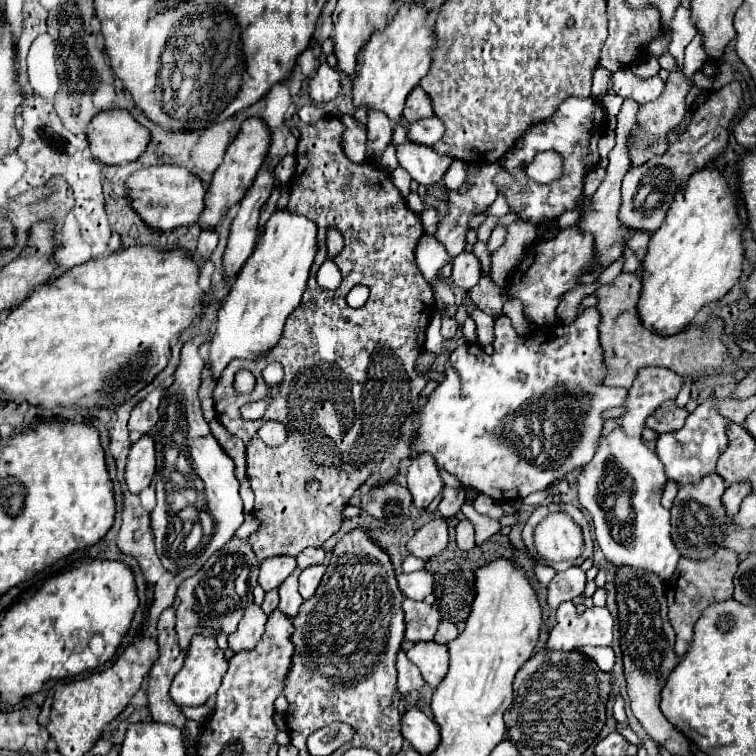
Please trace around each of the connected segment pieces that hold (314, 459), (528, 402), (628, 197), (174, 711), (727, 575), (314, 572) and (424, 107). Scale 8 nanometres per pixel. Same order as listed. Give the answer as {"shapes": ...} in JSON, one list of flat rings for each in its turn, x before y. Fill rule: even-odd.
{"shapes":[[[324,116,314,124,298,122,298,128,300,140,295,154,296,172,288,184,290,202,286,210,302,214,318,226,318,250,310,270,308,286,302,294,298,310,294,310,294,314,290,314,290,318,286,320,278,346,274,346,274,350,270,350,270,354,266,358,260,358,258,362,230,362,214,390,216,418,232,436,238,436,246,444,246,472,256,496,252,514,260,520,260,528,248,536,248,544,254,550,258,562,272,556,296,558,308,546,324,546,324,542,340,530,344,506,348,506,354,492,370,478,378,462,384,460,388,448,396,444,400,436,400,426,414,412,418,396,426,386,426,378,414,372,414,362,424,348,424,332,428,326,428,318,434,310,432,288,424,280,414,258,414,248,418,238,424,234,424,228,420,216,406,206,406,200,392,184,390,174,372,164,352,164,346,158,342,150,342,122,338,118],[326,226,336,226,344,234,344,250,334,258,342,274,342,282,336,290,324,290,316,286,316,272,328,258,324,246],[356,284,368,286,370,298,362,308,354,310,346,304,344,298,348,290],[270,362,278,362,284,368,280,392,270,404,270,408,266,408,262,420,246,422,242,420,238,410,250,400,262,400,268,396,270,388,262,378,262,370],[238,370,250,370,256,378,256,386,248,396,234,390,234,376],[272,418,286,424,290,430,290,440,280,446,266,446,256,436,258,428],[308,478,318,478,318,496,310,496,304,490]],[[596,308,580,310,574,324,562,326,562,332,560,332,562,336,552,336,548,342,528,342,528,340,524,340,516,334,516,330,512,328,508,316,496,318,496,348,494,348,492,356,480,356,480,346,478,344,468,346,466,343,458,346,450,354,450,358,446,362,444,380,428,396,426,406,416,412,420,424,416,428,410,458,428,452,436,460,436,466,440,470,446,470,446,472,454,474,462,482,464,488,474,488,476,492,488,494,496,502,512,502,512,500,518,500,518,498,526,498,532,492,546,490,552,482,564,478,566,472,586,466,586,462,590,462,590,458,594,456,594,446,598,444,598,438,600,438,600,432,602,432,602,426,604,426,602,412,606,408,612,408,612,406,622,406,622,402,626,400,626,394,628,394,624,388,610,388,610,386,600,386,598,384,598,380,604,378,604,374,606,374,606,370,602,366,602,348,600,348,600,342,598,342,598,322,600,322,600,314,598,314]],[[730,82,718,92,710,92,708,100,696,108,688,130,682,136,670,132,670,150,664,156,652,158,646,166,632,166,622,182,622,206,620,206,620,222,630,230,640,232,656,232,676,196,688,182,688,178,712,164,716,156,720,156,728,146,728,128,738,114,742,104,742,88,738,82]],[[174,606,164,610,160,620,158,620,158,646,160,646,160,656,158,660,154,662,150,674,148,674,148,710,154,718,154,722,166,722,166,724,172,724,180,730,184,730,184,714,180,712,180,708,176,708,172,702,170,702,170,696,168,696,168,690,170,690,170,684,172,684,172,678,178,674,178,670,182,668,184,664,184,652,180,650,178,642,176,642,176,630,174,630,174,622,176,622,176,610]],[[724,548,706,560,688,560,688,558,678,560,676,574,670,578,666,586,666,598,670,606,668,618,672,622,672,628,676,630,676,652,680,652,680,656,686,654,692,642,694,624,698,622,702,612,714,602,732,598,732,576,736,568,738,568,738,554,732,550,724,550]],[[310,566,310,568,302,570,302,574,298,578,298,582,300,582,298,592,300,592,300,596,304,600,308,600,308,598,314,596,314,592,316,592,322,576,324,576,324,570,326,570,326,566]],[[416,86,410,92,410,98,406,100,406,114,404,114,404,118,408,122,418,122,418,120,430,118,430,116,434,116,432,102,430,102,428,94,424,90,420,90,420,86]]]}

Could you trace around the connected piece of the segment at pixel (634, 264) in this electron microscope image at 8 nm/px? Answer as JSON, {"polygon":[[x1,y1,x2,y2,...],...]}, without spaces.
{"polygon":[[626,246,622,248,622,258,624,258,622,272,632,272,632,274,636,274,636,276,642,274,642,264,640,264,640,260,638,260,632,252,628,252]]}

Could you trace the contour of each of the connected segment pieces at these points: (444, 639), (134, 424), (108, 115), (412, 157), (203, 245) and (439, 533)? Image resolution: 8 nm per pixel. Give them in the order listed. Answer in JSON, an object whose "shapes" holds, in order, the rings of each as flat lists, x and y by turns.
{"shapes":[[[442,622,434,640,436,640,438,644,448,644,448,642,454,640,456,636,458,636,458,628,456,628,452,622]],[[156,388,152,390,144,400,140,400,128,420,128,430,130,430,130,440,136,442,144,434,150,434,158,422,158,406,164,390]],[[114,108,114,110,104,110,100,114,96,114,90,124,86,126,86,136,88,136,88,148,92,152,92,156,96,160,100,160,102,164,108,164,108,166,120,166,120,164,126,164,126,162,134,162,142,150,146,150,148,142,150,142,150,132,138,124,128,110,120,110,120,108]],[[404,142,402,146,398,146,396,156,400,166,412,176,412,180,422,186,432,186,440,182,454,162,454,158,450,156,440,156,432,148,412,142]],[[202,230,200,240,198,240,198,248,196,248,196,256,202,258,202,260,208,260,210,254,214,252,216,244,218,244,218,234,216,234,216,232,206,232,206,230]],[[442,518,426,522,416,534,408,540,408,552,422,560,430,560,440,554,448,544,448,526]]]}

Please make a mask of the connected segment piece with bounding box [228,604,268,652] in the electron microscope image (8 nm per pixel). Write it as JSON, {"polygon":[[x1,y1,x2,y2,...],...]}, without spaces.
{"polygon":[[252,604,250,608,246,608,244,618,238,624,238,630,234,634,228,636,228,644,232,652,242,652,242,650,252,650,262,634,264,634,264,624,266,624,268,616,262,612,260,606]]}

